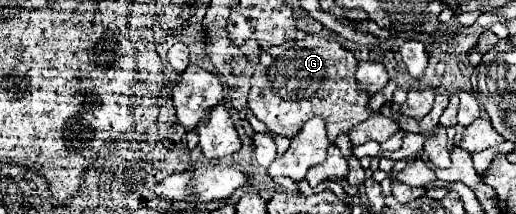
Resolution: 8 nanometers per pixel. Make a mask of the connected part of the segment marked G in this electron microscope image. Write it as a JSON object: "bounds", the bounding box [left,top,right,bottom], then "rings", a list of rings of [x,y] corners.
{"bounds":[248,35,370,143],"rings":[[[306,35],[306,41],[288,41],[284,45],[266,49],[262,51],[260,61],[256,65],[256,73],[250,79],[252,83],[248,93],[250,113],[258,117],[272,133],[284,135],[284,137],[294,137],[310,117],[320,115],[326,119],[328,135],[330,135],[330,141],[334,143],[338,133],[348,133],[354,125],[370,117],[370,109],[366,107],[370,97],[366,93],[360,93],[356,85],[356,79],[354,79],[356,67],[358,67],[358,61],[354,59],[350,51],[346,51],[340,43],[326,41],[318,35]]]}

